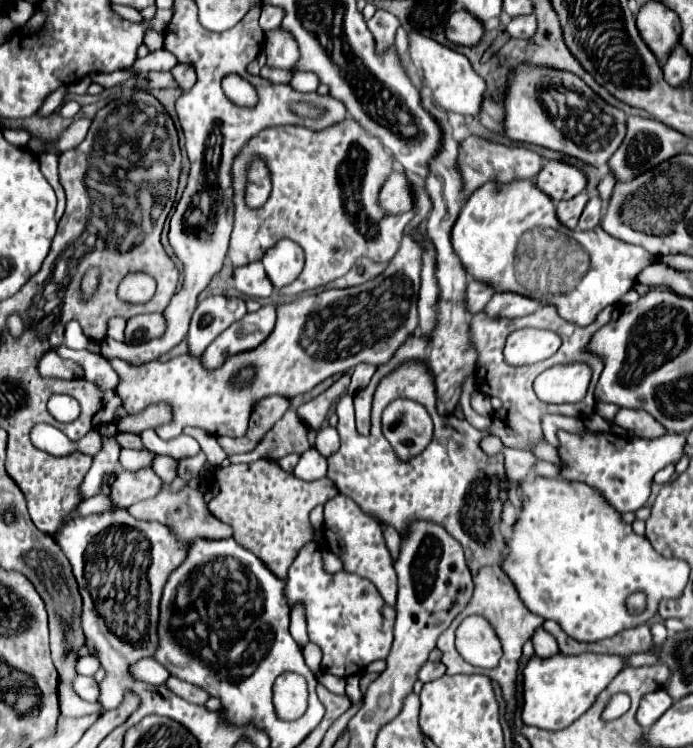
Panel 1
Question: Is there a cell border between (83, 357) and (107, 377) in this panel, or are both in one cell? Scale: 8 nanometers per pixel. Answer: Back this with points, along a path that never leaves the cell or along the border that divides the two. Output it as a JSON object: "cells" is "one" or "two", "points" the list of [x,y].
{"cells":"one","points":[[96,369]]}

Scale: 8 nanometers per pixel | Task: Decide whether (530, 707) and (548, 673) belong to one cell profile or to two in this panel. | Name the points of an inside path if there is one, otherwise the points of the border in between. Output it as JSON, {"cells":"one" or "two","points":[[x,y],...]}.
{"cells":"one","points":[[532,693],[535,678]]}

